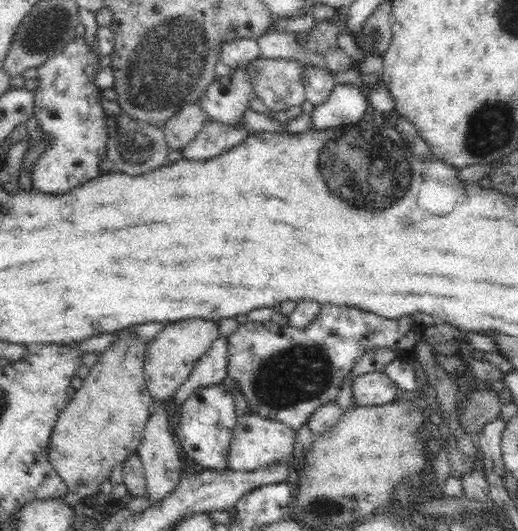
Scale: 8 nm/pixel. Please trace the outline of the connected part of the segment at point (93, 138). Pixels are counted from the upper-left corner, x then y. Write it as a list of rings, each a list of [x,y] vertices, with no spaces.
[[[76,37],[75,42],[69,43],[63,53],[57,53],[38,66],[38,79],[41,84],[35,91],[35,108],[33,116],[43,129],[43,134],[49,136],[51,145],[47,145],[45,155],[32,164],[32,187],[43,195],[63,195],[75,187],[87,183],[89,179],[98,176],[98,165],[100,161],[107,156],[106,145],[109,136],[106,134],[104,126],[104,110],[97,100],[100,90],[92,83],[93,76],[101,69],[99,60],[101,55],[97,52],[93,54],[85,44],[83,38]]]

